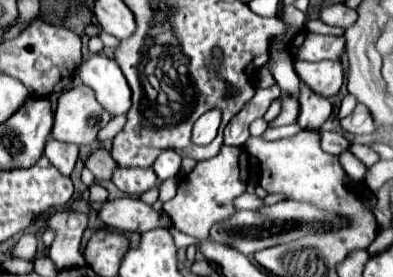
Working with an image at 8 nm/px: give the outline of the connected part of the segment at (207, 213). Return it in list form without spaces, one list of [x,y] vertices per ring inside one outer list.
[[[224,145],[216,157],[198,161],[196,167],[178,183],[176,195],[170,201],[166,201],[162,207],[172,221],[172,227],[198,241],[204,241],[214,223],[218,223],[220,219],[226,219],[236,211],[232,207],[232,201],[234,197],[246,191],[248,169],[250,169],[250,157],[244,147]]]

